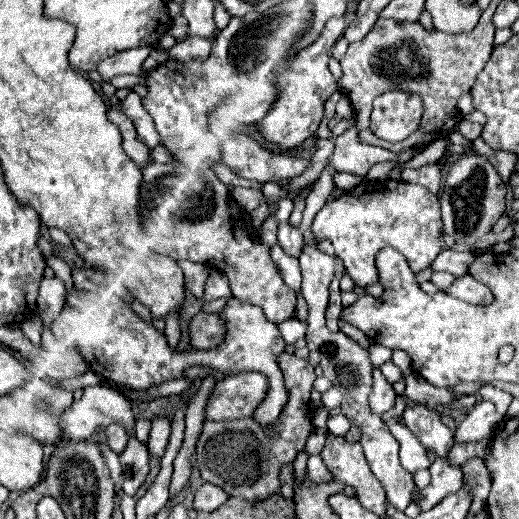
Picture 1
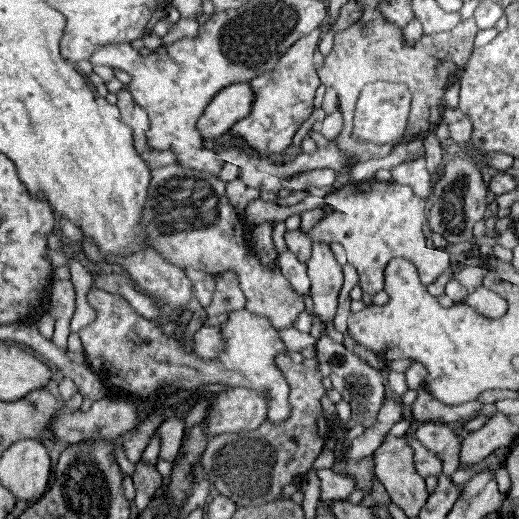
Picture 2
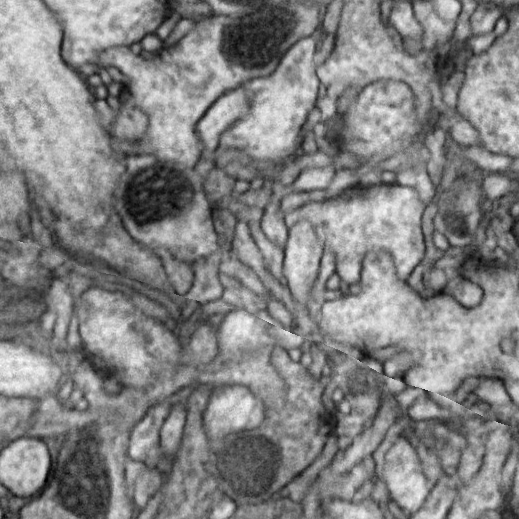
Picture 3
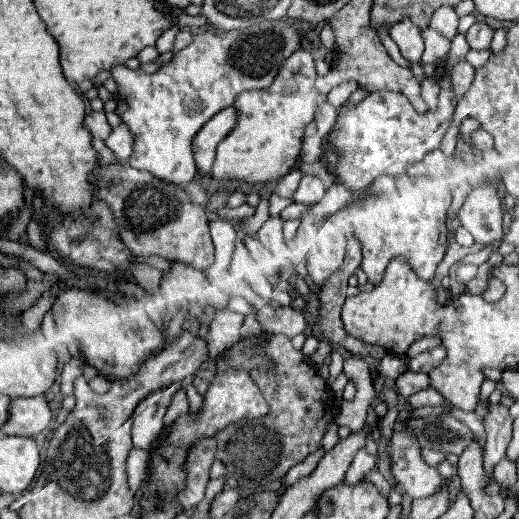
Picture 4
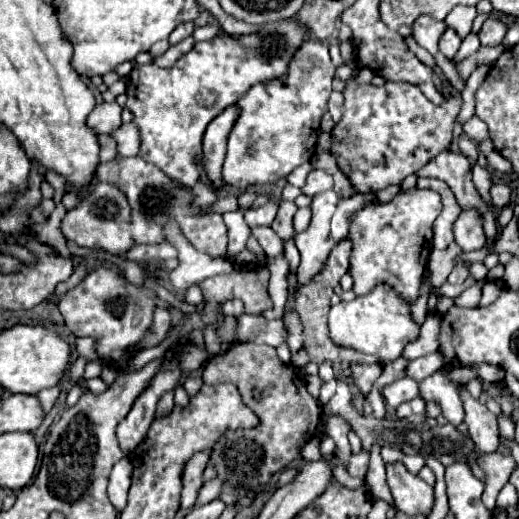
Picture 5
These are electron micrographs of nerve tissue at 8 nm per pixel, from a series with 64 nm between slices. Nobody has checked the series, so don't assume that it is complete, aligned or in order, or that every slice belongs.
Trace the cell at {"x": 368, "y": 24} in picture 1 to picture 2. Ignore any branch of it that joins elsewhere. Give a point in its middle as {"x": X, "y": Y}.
{"x": 351, "y": 12}

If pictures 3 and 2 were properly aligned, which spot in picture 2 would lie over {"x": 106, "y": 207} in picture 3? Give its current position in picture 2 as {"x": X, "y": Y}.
{"x": 129, "y": 218}

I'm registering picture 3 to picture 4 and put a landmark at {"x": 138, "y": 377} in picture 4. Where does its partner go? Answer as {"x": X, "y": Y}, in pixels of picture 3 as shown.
{"x": 149, "y": 379}

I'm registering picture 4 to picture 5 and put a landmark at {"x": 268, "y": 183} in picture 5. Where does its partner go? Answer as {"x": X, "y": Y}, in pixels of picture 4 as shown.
{"x": 255, "y": 191}

